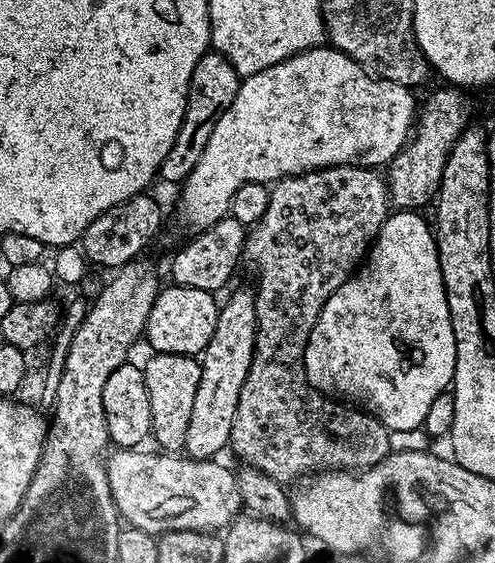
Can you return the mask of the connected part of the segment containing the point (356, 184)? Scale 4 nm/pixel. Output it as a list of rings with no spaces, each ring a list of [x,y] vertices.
[[[327,166],[325,170],[309,170],[306,174],[298,174],[290,178],[284,178],[275,183],[270,189],[270,204],[266,204],[266,212],[262,212],[262,220],[258,220],[247,231],[244,239],[244,250],[242,258],[245,263],[256,269],[260,279],[254,285],[256,296],[256,347],[250,364],[250,372],[246,376],[246,384],[242,384],[242,392],[238,396],[238,412],[234,416],[234,428],[232,429],[232,440],[230,443],[231,453],[236,453],[244,461],[245,467],[266,472],[275,482],[281,484],[292,484],[297,480],[313,473],[326,470],[350,470],[359,472],[369,470],[371,466],[378,465],[381,460],[393,449],[393,435],[381,422],[367,410],[359,409],[351,404],[345,404],[340,400],[333,400],[320,391],[313,388],[306,376],[306,344],[310,340],[310,332],[330,296],[342,288],[347,278],[356,273],[358,267],[363,263],[371,245],[375,242],[378,232],[390,213],[390,199],[388,197],[388,184],[385,175],[379,169],[366,166]]]

